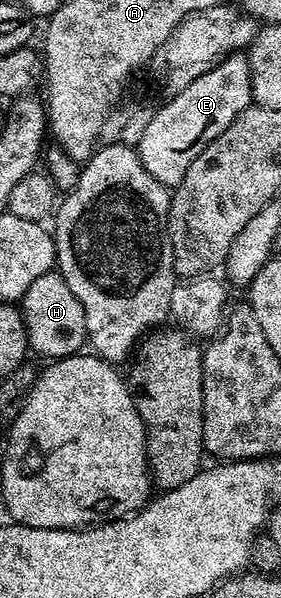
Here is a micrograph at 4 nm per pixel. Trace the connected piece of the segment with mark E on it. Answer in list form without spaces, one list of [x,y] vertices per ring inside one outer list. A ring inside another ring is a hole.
[[[233,52],[220,61],[208,74],[200,74],[184,90],[165,101],[163,108],[154,108],[148,126],[136,141],[136,151],[144,170],[156,178],[168,190],[178,187],[180,178],[188,174],[188,166],[196,162],[196,154],[204,150],[228,126],[240,112],[251,107],[252,78],[250,77],[250,58],[242,52]]]

